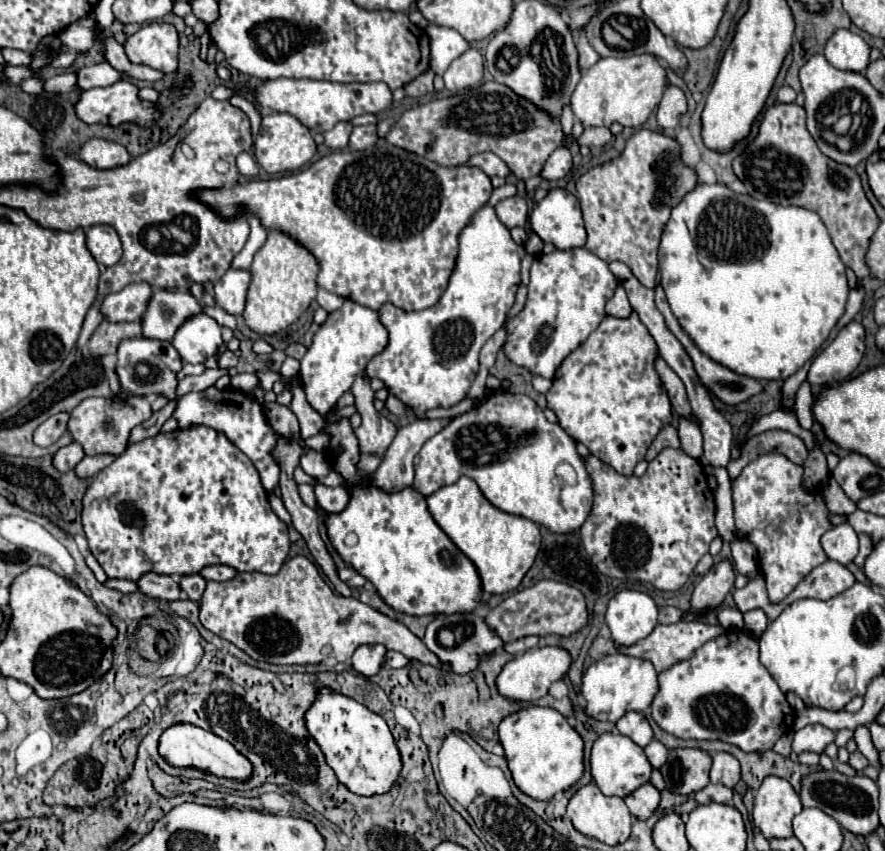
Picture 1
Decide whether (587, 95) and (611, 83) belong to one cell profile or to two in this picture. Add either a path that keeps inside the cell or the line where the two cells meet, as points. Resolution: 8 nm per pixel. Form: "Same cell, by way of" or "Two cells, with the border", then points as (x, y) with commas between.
Same cell, by way of (600, 88)

